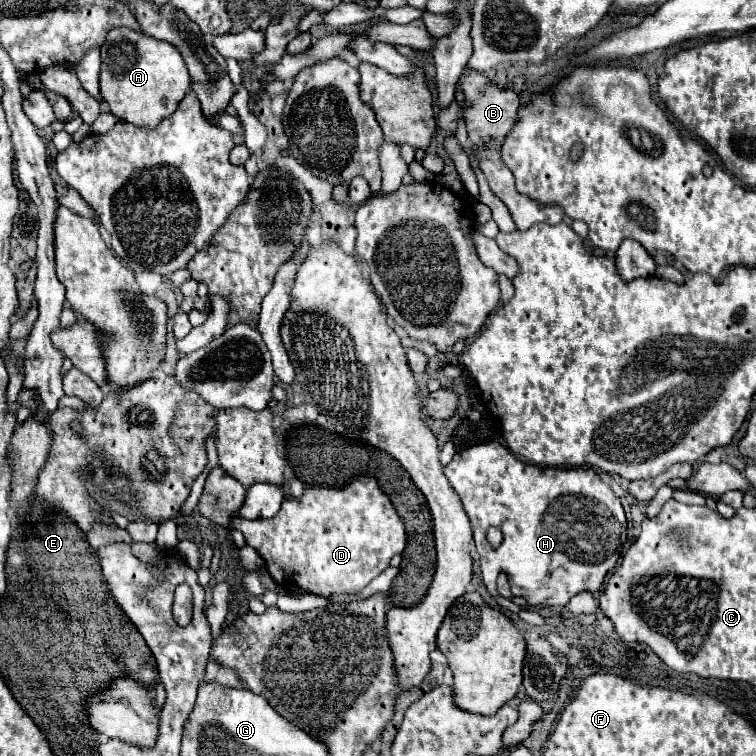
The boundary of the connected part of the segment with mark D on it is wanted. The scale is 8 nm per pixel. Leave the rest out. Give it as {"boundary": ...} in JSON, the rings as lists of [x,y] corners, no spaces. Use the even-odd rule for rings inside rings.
{"boundary":[[[358,477],[344,489],[306,487],[304,495],[298,501],[294,497],[284,499],[280,513],[276,513],[274,517],[252,521],[236,519],[234,527],[244,533],[246,543],[254,547],[258,555],[266,561],[266,569],[278,585],[294,587],[298,591],[322,597],[362,591],[390,565],[390,559],[402,553],[406,547],[404,525],[394,511],[390,499],[380,491],[376,479],[372,477]]]}

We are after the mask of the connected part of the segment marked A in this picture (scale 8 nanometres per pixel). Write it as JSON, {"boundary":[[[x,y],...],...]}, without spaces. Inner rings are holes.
{"boundary":[[[110,33],[110,37],[106,37],[106,49],[108,53],[102,53],[100,93],[110,107],[110,113],[124,123],[156,129],[164,117],[170,117],[176,111],[176,105],[190,89],[190,75],[182,55],[172,43],[148,37],[144,33],[136,33],[132,43],[112,43]]]}

